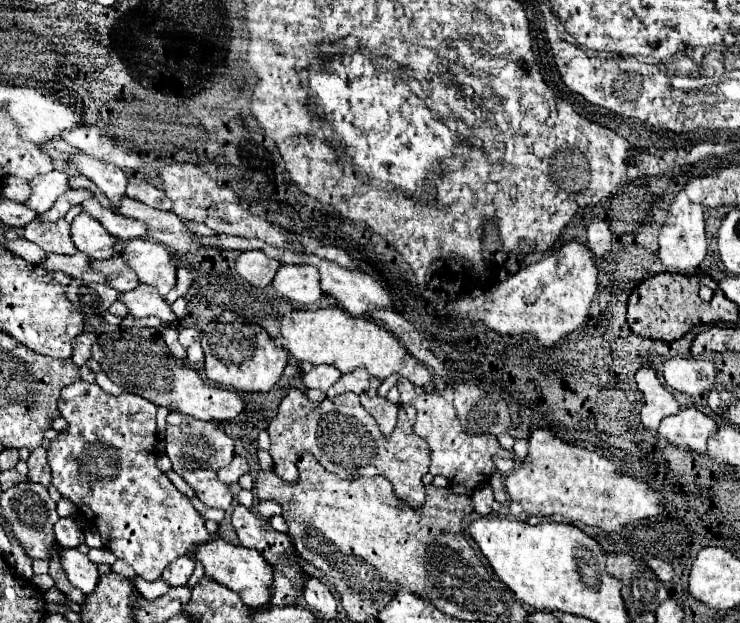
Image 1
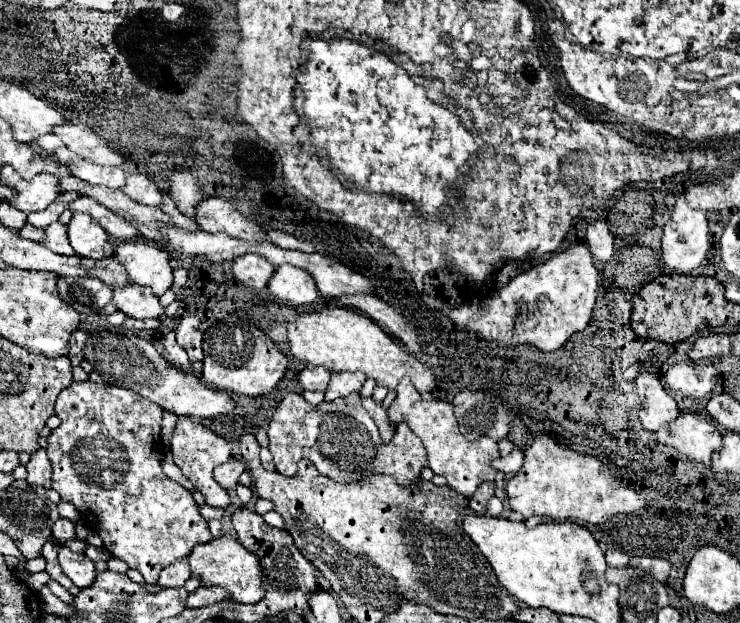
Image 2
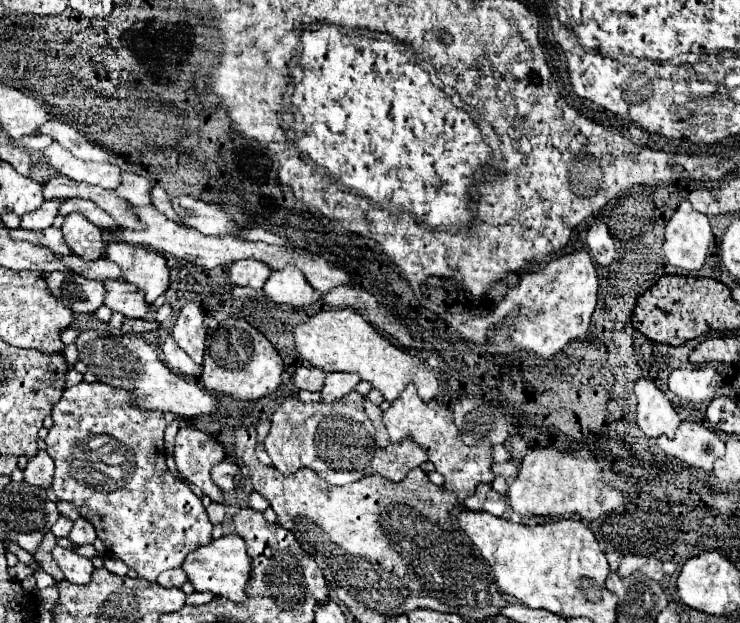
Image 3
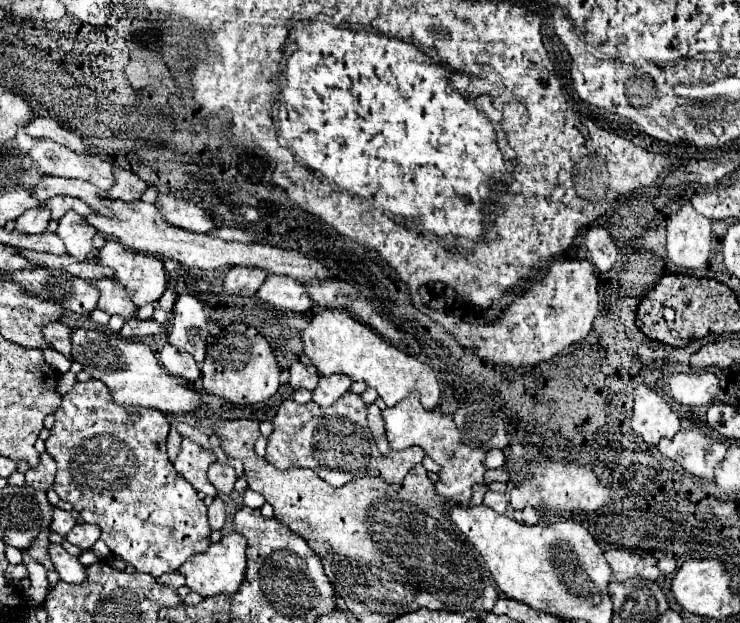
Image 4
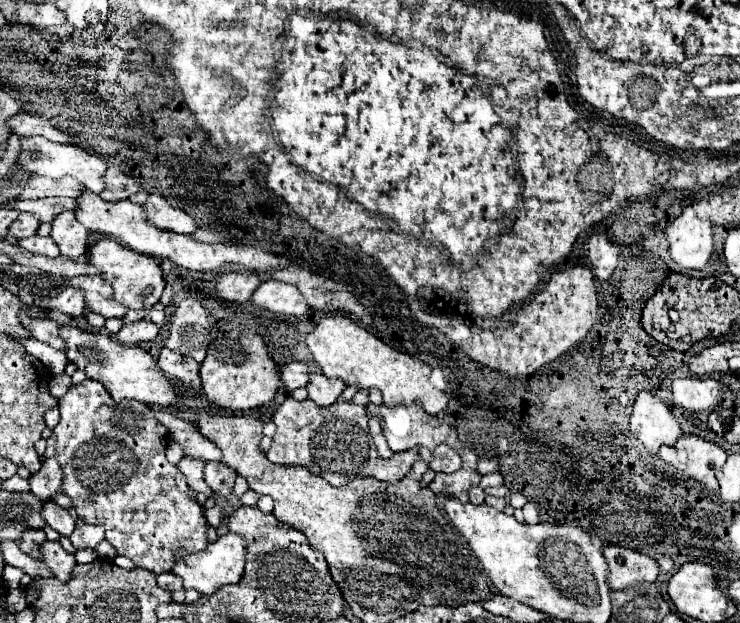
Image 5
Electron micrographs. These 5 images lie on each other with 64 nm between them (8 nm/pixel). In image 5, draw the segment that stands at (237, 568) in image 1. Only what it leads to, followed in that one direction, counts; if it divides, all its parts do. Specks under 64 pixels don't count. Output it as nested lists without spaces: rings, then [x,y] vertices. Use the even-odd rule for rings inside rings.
[[[228,532],[228,534],[220,536],[216,542],[210,542],[206,550],[180,558],[174,564],[172,572],[178,574],[184,580],[186,590],[192,588],[192,590],[198,590],[200,594],[214,594],[222,586],[230,586],[230,584],[240,582],[240,578],[244,574],[244,562],[246,562],[246,542],[244,542],[244,538]]]

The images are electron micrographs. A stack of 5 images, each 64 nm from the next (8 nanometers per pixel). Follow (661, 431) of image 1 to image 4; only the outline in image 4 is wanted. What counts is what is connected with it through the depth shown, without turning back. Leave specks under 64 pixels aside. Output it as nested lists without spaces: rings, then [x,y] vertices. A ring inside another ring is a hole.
[[[680,430],[672,439],[662,438],[657,445],[658,450],[670,460],[678,462],[684,470],[688,470],[694,476],[704,476],[706,479],[714,480],[714,468],[718,462],[724,460],[724,444],[718,440],[712,440],[700,430]]]

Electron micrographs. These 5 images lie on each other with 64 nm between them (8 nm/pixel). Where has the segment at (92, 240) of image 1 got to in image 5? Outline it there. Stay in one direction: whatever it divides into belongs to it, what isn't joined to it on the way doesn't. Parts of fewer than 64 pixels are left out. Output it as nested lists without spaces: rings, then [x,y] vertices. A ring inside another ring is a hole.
[[[72,210],[62,212],[52,222],[50,236],[60,246],[62,256],[68,256],[70,260],[80,260],[86,256],[90,246],[90,232],[76,220],[76,214]]]

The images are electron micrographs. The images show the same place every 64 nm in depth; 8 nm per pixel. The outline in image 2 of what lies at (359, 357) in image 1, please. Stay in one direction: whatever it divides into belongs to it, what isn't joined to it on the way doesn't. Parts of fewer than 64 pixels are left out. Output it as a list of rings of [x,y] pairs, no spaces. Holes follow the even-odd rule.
[[[334,306],[320,312],[302,314],[288,322],[286,330],[292,356],[310,366],[326,366],[332,372],[364,372],[368,378],[374,378],[378,386],[388,386],[390,390],[394,390],[404,376],[414,382],[418,392],[432,392],[436,386],[434,374],[428,366],[396,344],[394,338],[386,334],[376,322],[354,310]]]

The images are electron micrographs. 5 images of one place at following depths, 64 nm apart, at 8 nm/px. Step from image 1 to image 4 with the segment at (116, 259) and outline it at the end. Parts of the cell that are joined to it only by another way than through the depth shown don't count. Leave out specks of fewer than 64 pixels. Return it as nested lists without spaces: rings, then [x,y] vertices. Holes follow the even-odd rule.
[[[96,260],[92,262],[74,262],[70,264],[70,268],[66,270],[72,276],[78,278],[86,278],[86,280],[100,280],[100,278],[112,278],[112,270],[110,268],[102,268],[102,264],[98,264]]]

